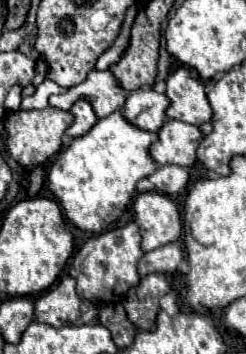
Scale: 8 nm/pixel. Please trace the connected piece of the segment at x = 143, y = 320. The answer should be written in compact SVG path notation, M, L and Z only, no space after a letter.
M151 273L139 281L139 285L131 287L125 295L125 311L127 319L137 329L155 329L155 315L159 311L159 299L169 293L169 285L163 275Z

